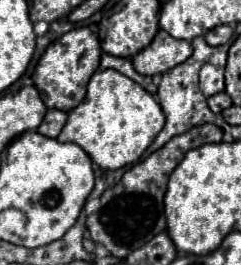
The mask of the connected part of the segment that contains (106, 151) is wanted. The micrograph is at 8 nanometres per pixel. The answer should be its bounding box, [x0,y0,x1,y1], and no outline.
[57,69,163,169]

